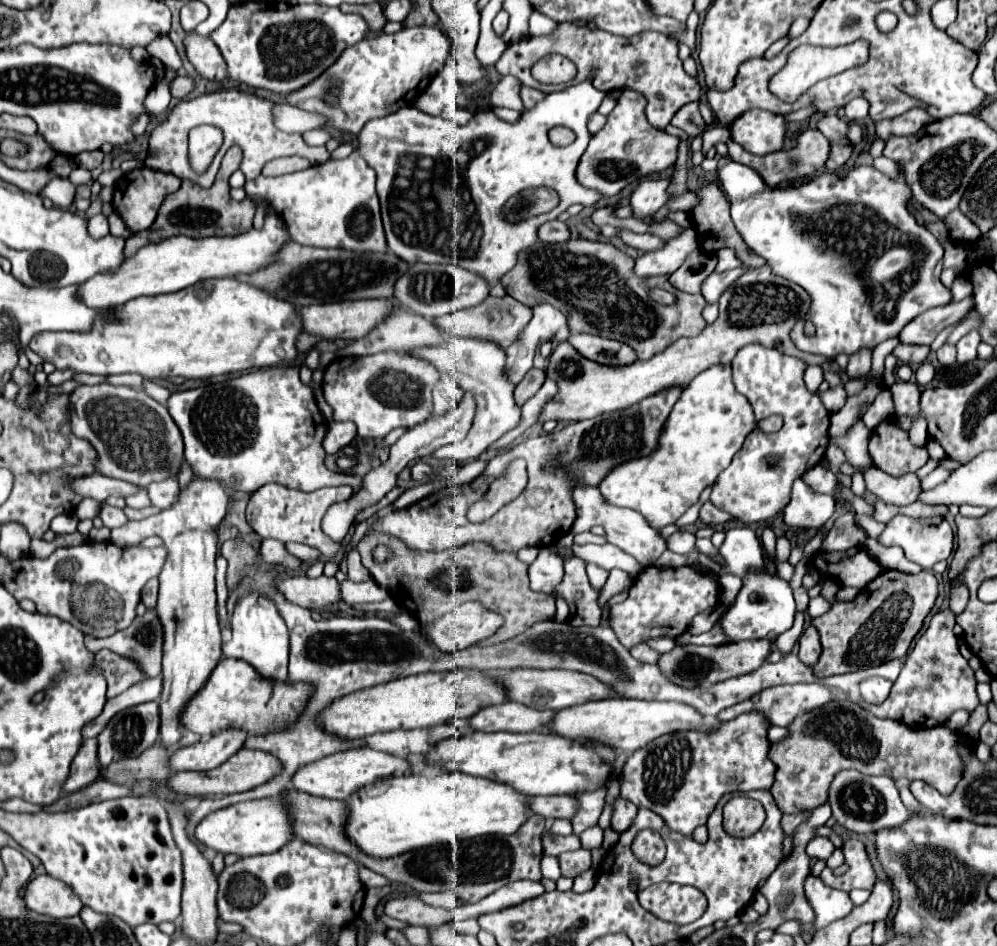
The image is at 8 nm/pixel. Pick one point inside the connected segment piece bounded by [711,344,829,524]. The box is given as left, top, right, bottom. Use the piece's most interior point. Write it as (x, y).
(757, 485)

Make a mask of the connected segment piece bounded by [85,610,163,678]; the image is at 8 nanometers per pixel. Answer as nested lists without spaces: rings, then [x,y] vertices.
[[[155,612],[137,616],[133,624],[125,630],[115,632],[109,638],[89,638],[85,636],[87,650],[99,652],[109,648],[121,656],[133,658],[147,676],[161,674],[161,656],[163,656],[163,628]]]

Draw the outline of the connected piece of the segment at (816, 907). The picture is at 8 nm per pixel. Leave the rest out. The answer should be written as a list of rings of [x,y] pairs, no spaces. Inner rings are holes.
[[[813,874],[807,876],[807,880],[803,882],[803,890],[807,894],[807,902],[815,912],[815,920],[813,926],[825,928],[827,924],[847,916],[853,910],[853,902],[849,898],[847,892],[843,890],[835,890],[825,886],[819,878],[815,878]]]

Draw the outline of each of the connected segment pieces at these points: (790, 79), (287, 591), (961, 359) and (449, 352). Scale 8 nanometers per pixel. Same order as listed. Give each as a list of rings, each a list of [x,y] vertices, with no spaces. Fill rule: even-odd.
[[[857,40],[847,46],[837,46],[837,48],[823,48],[823,46],[799,46],[789,54],[789,60],[785,68],[773,76],[771,80],[771,92],[783,100],[783,102],[795,102],[803,92],[807,92],[811,86],[815,86],[819,80],[829,78],[833,74],[839,74],[847,68],[859,66],[867,60],[867,42]]]
[[[305,574],[289,576],[277,584],[279,592],[293,604],[309,610],[321,610],[321,606],[329,606],[339,602],[341,592],[339,584],[333,576],[319,576],[315,580],[307,578]]]
[[[971,330],[967,336],[963,336],[959,342],[957,342],[957,362],[959,364],[965,364],[965,362],[971,362],[977,358],[977,346],[981,342],[981,336],[977,330]]]
[[[453,338],[447,344],[435,346],[435,348],[421,348],[415,352],[421,358],[427,358],[431,364],[435,364],[437,370],[447,370],[463,390],[475,392],[475,420],[473,426],[467,434],[465,440],[455,442],[455,444],[445,444],[443,448],[437,448],[431,456],[439,460],[455,460],[455,462],[465,462],[465,460],[475,460],[479,454],[487,450],[491,442],[501,438],[507,430],[515,428],[521,418],[521,408],[513,400],[513,390],[515,384],[507,380],[507,374],[503,368],[507,368],[507,354],[499,344],[491,340],[475,340],[475,338]]]

